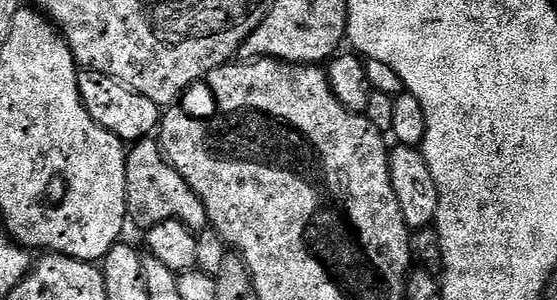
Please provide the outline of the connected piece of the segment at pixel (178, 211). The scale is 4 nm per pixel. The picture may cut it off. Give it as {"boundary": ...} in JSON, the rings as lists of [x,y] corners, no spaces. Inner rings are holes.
{"boundary":[[[145,138],[131,145],[128,153],[128,214],[131,223],[141,230],[158,226],[162,222],[180,220],[199,234],[209,227],[203,202],[192,187],[182,178],[173,164],[167,163],[161,149],[151,139]]]}

